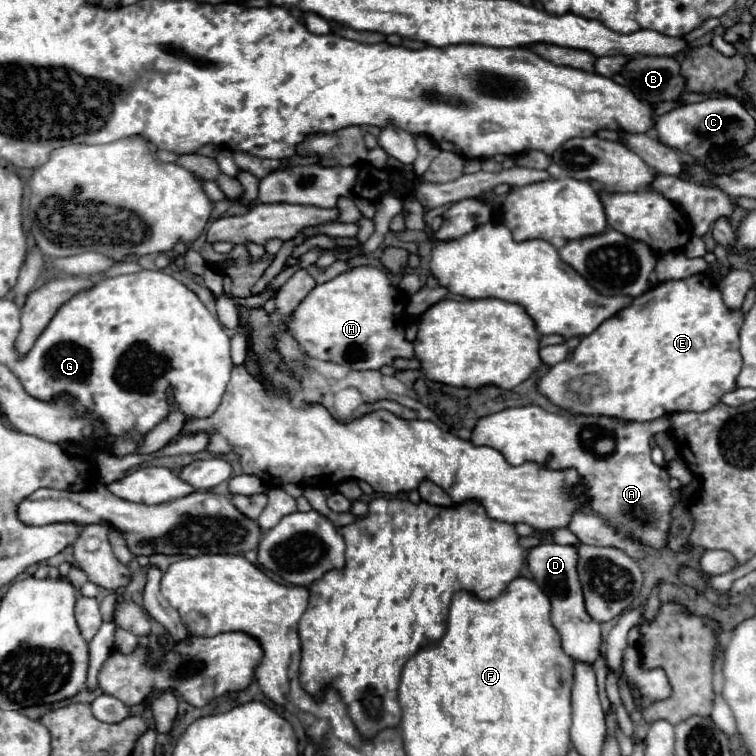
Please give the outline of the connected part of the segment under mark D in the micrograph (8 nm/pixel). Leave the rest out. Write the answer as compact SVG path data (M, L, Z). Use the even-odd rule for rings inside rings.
M553 541L533 547L527 555L527 567L535 583L551 601L551 621L561 635L563 651L575 659L591 663L597 659L601 649L601 625L589 617L585 611L585 601L581 595L581 581L577 579L577 547L557 545Z

